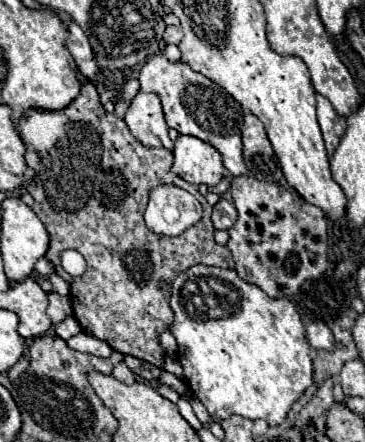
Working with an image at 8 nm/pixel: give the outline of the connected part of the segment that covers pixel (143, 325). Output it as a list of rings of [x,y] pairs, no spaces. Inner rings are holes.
[[[89,80],[83,82],[79,96],[63,110],[41,110],[41,108],[27,110],[23,118],[17,122],[17,132],[21,134],[27,146],[27,152],[25,152],[27,166],[33,170],[33,182],[27,186],[29,194],[35,198],[33,210],[39,216],[39,220],[45,224],[51,238],[45,258],[51,260],[55,266],[55,272],[69,282],[71,286],[69,296],[71,296],[73,312],[81,330],[99,340],[105,340],[113,350],[121,354],[131,354],[135,358],[155,364],[157,368],[163,368],[165,352],[159,344],[159,336],[165,330],[169,330],[173,324],[173,310],[169,306],[171,282],[177,278],[177,274],[185,272],[195,264],[219,266],[219,268],[235,266],[229,248],[219,246],[213,240],[215,228],[211,222],[211,204],[199,194],[195,184],[189,184],[181,180],[177,174],[173,174],[171,150],[145,148],[129,132],[127,124],[121,118],[115,118],[113,114],[103,110],[103,106],[99,104],[95,84]],[[159,184],[175,184],[179,188],[185,188],[203,204],[203,218],[195,226],[185,230],[181,236],[173,236],[173,238],[157,236],[145,226],[143,212],[147,206],[147,198],[149,198],[149,192]],[[67,248],[81,252],[87,262],[87,272],[79,278],[69,276],[61,266],[61,254]],[[159,280],[167,282],[165,290],[157,288]]]

